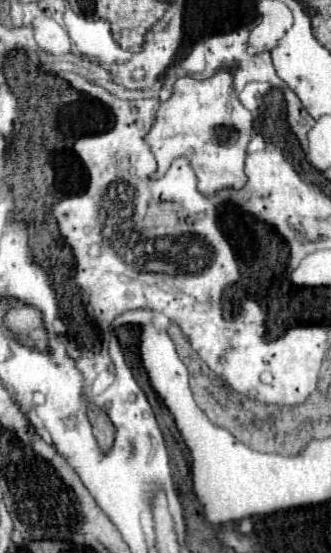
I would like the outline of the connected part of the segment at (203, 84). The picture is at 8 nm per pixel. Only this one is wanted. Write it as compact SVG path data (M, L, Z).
M218 70L218 74L208 80L178 78L172 96L158 106L154 124L144 136L144 142L158 162L158 168L150 178L162 178L172 160L186 158L198 176L198 190L204 196L214 196L224 188L240 190L246 184L244 158L250 136L252 114L240 104L228 70Z

